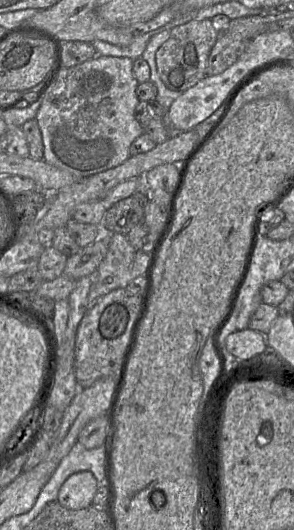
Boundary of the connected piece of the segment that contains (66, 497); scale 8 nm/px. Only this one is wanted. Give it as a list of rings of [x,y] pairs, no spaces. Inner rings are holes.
[[[90,471],[70,475],[60,487],[57,502],[64,508],[78,510],[92,505],[99,482]]]

